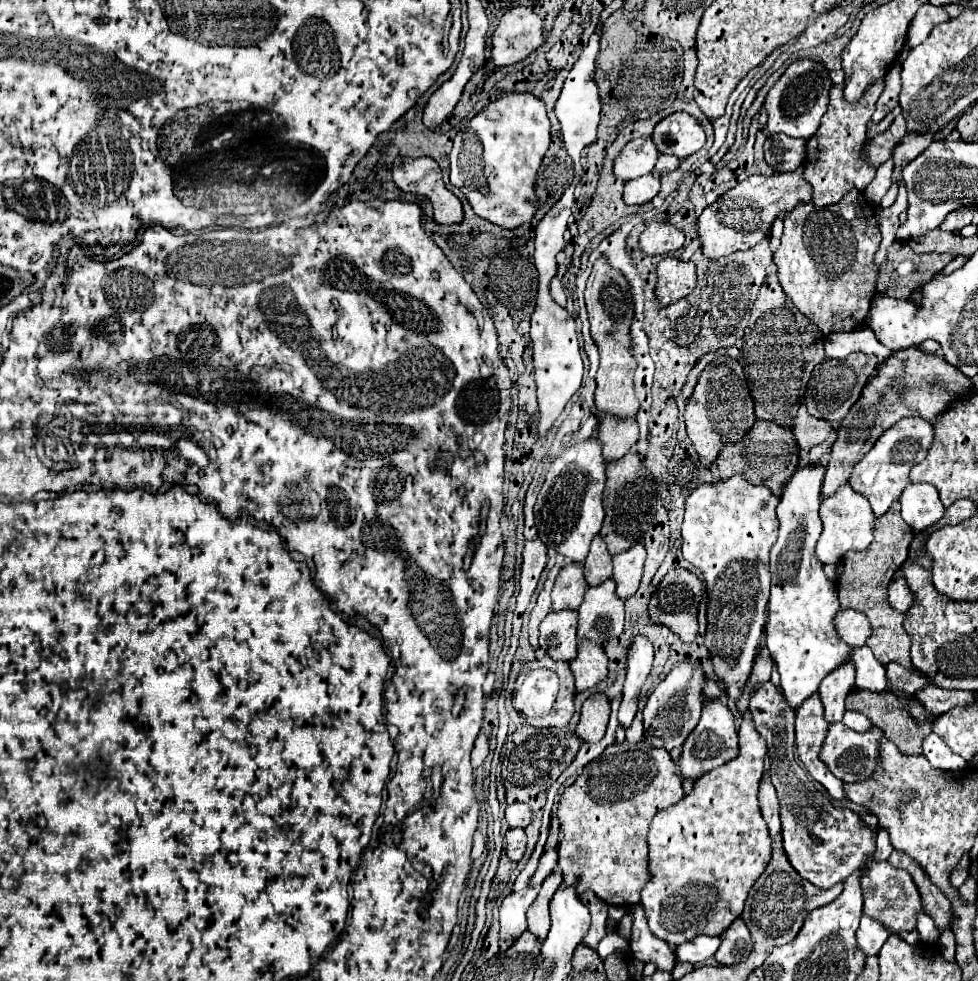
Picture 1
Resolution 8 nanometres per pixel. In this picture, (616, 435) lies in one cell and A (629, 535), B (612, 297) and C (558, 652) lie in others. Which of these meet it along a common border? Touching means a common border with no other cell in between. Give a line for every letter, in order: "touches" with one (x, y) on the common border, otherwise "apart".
A: touches (619, 459)
B: touches (617, 417)
C: apart

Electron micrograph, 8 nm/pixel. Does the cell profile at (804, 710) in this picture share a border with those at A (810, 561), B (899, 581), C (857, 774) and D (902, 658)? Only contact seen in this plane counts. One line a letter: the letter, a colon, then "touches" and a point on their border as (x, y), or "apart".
A: touches (805, 699)
B: apart
C: touches (824, 761)
D: apart

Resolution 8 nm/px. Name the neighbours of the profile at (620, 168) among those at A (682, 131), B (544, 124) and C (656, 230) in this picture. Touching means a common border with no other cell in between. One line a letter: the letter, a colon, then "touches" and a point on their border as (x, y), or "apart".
A: touches (655, 145)
B: apart
C: apart

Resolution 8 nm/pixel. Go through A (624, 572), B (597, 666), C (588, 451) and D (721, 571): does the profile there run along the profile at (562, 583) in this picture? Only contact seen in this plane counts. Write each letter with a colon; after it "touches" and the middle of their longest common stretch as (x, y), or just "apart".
A: apart
B: apart
C: touches (575, 561)
D: apart

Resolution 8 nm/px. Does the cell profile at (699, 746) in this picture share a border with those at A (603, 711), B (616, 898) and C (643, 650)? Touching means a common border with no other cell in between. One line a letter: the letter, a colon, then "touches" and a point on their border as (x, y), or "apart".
A: apart
B: touches (679, 772)
C: apart

